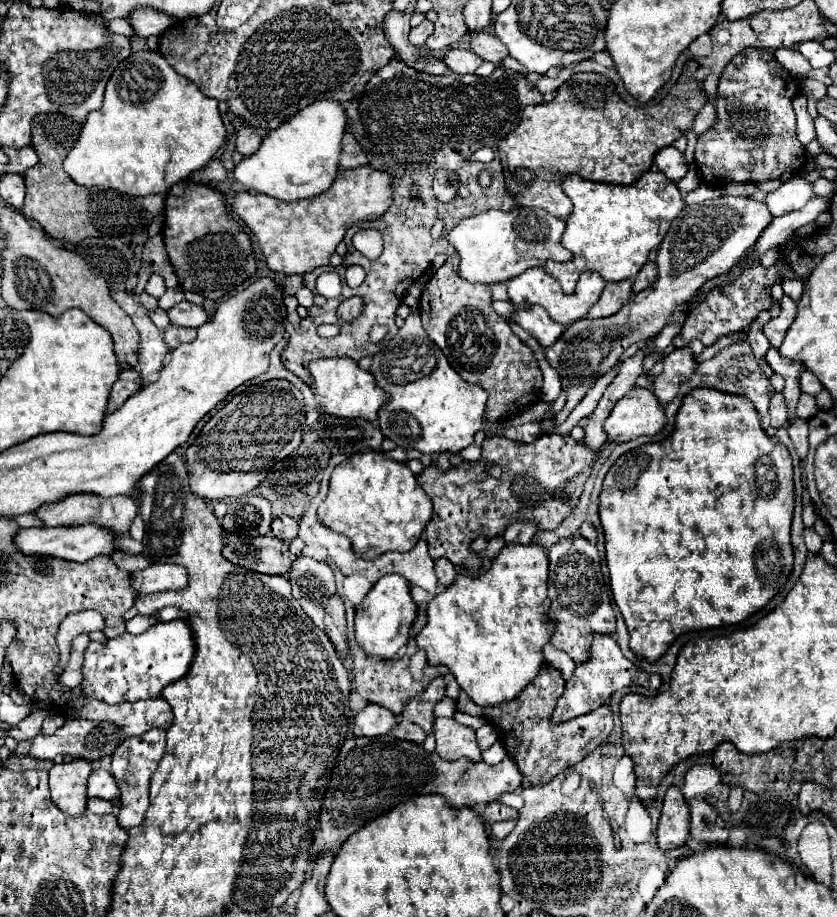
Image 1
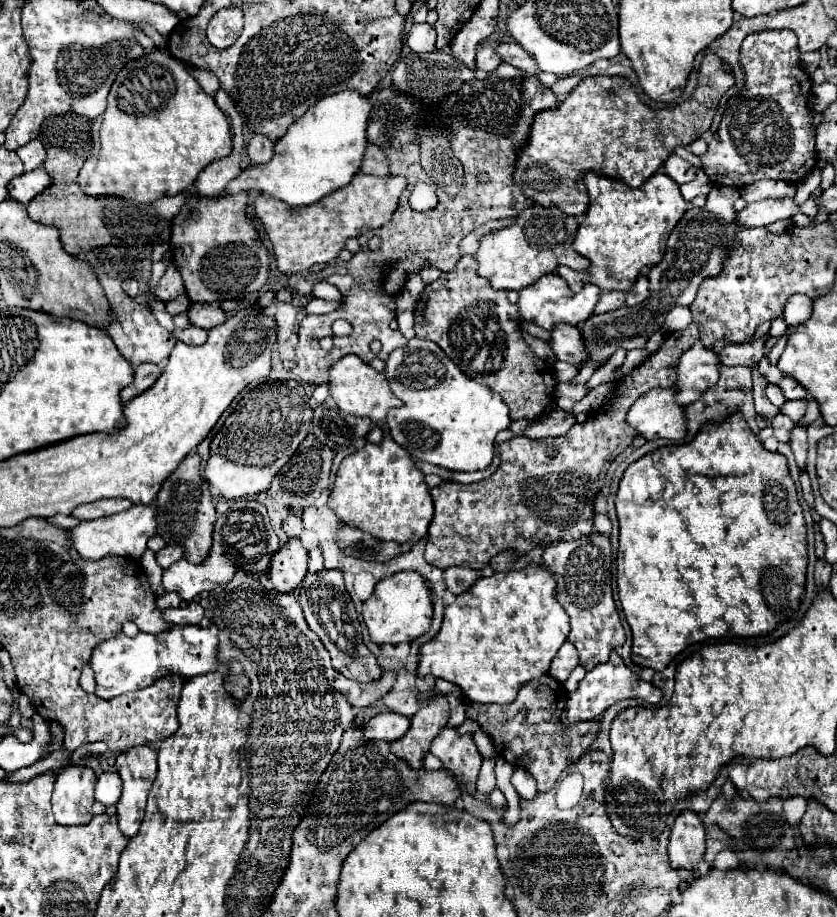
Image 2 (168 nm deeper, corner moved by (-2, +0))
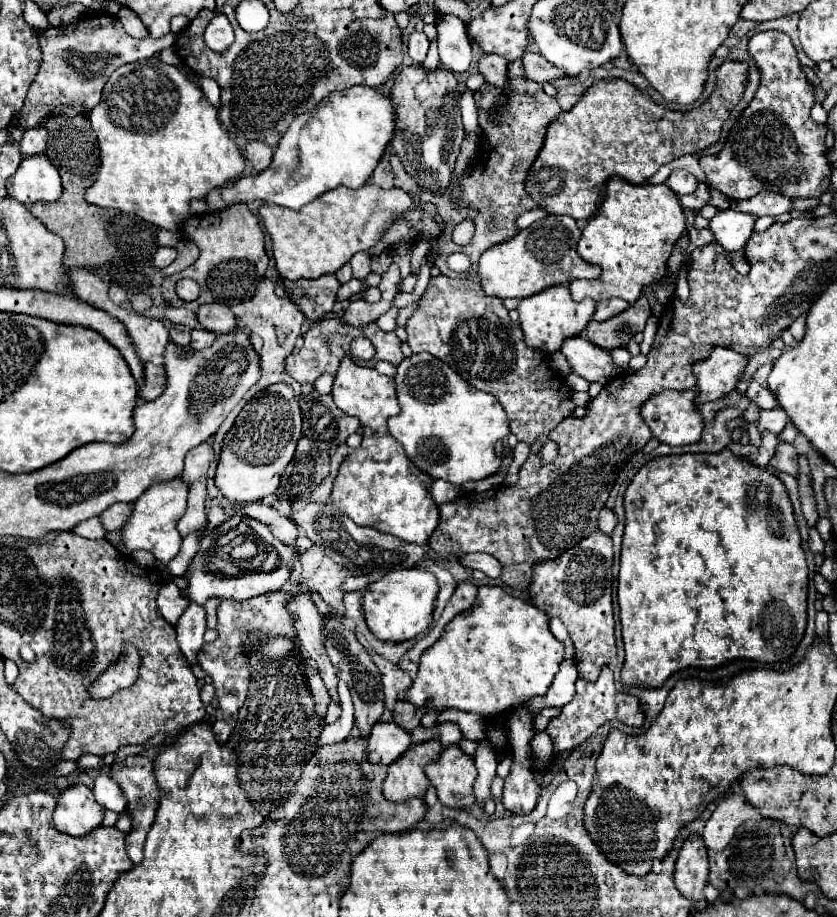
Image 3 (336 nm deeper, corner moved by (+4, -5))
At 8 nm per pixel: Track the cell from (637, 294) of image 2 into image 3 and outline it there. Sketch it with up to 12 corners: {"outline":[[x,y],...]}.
{"outline":[[642,296],[604,324],[592,320],[586,338],[608,352],[644,330],[650,304]]}

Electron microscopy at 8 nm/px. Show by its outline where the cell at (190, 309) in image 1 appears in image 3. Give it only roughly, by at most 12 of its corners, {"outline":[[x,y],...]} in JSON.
{"outline":[[224,304],[198,310],[202,328],[228,334],[236,328],[232,310]]}

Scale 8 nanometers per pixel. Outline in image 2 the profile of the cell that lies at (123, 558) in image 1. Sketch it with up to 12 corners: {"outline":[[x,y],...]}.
{"outline":[[164,547],[156,553],[162,569],[182,559],[182,547]]}

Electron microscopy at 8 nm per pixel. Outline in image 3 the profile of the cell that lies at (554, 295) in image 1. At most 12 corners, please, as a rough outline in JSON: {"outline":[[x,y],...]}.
{"outline":[[566,286],[520,300],[530,348],[554,354],[592,320]]}

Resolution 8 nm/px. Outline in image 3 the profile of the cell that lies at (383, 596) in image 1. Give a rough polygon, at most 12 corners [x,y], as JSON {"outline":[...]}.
{"outline":[[388,572],[362,596],[368,628],[386,642],[432,624],[436,576]]}

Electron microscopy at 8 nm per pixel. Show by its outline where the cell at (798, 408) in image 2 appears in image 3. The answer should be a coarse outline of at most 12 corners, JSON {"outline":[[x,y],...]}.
{"outline":[[780,408],[762,410],[756,426],[766,430],[780,434],[788,416]]}

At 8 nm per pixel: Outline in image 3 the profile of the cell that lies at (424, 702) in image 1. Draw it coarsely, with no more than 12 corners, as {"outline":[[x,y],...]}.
{"outline":[[438,740],[414,744],[388,766],[384,796],[390,802],[424,798],[424,766],[442,752]]}

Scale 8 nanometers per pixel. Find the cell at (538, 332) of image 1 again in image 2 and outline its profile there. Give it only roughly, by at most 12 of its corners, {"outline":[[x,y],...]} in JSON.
{"outline":[[558,323],[550,347],[558,361],[578,365],[582,335],[578,327]]}

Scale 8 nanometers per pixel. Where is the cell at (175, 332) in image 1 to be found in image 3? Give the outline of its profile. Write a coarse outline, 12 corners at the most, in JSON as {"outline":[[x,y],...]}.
{"outline":[[194,328],[192,344],[194,350],[212,346],[218,336],[210,330]]}

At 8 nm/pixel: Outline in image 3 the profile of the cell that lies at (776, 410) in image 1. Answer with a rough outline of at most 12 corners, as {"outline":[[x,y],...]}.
{"outline":[[778,444],[770,462],[776,472],[798,476],[798,454],[792,444]]}

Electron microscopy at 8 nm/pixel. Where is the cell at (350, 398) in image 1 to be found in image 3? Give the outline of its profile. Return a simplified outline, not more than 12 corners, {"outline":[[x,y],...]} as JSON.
{"outline":[[344,358],[332,396],[362,444],[334,480],[360,526],[426,544],[440,522],[432,478],[386,420],[394,378]]}

